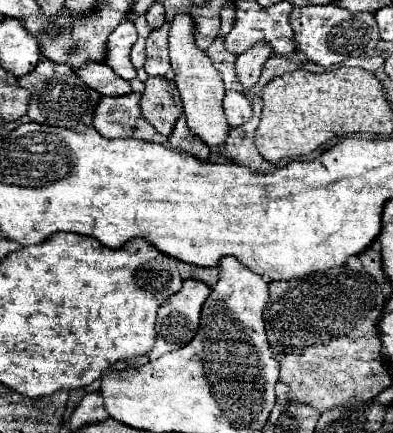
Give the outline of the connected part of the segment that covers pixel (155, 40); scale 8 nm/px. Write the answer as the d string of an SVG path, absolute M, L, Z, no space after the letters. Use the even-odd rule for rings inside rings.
M167 20L159 30L153 30L147 38L147 62L145 62L145 72L149 76L161 76L171 80L173 70L169 64L169 52L167 52L167 38L169 38L169 26L171 22Z

